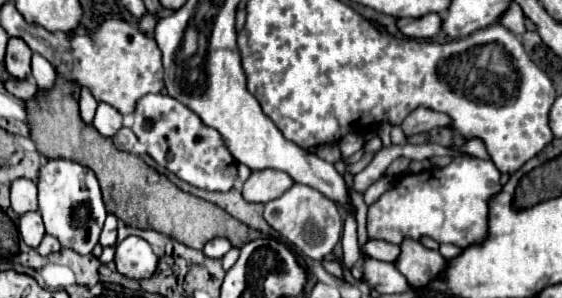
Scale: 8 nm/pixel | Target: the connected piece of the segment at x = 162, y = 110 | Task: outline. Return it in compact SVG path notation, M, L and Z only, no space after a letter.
M149 94L137 102L131 130L139 142L147 144L149 156L163 168L177 174L191 186L209 192L229 192L237 182L237 160L223 142L223 136L203 124L203 120L185 104L169 94Z

